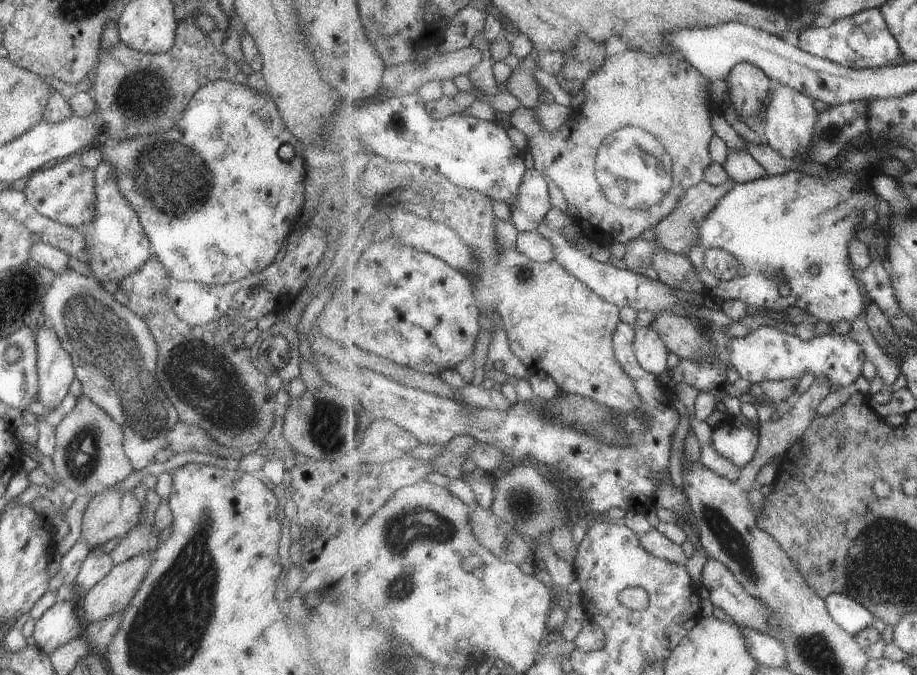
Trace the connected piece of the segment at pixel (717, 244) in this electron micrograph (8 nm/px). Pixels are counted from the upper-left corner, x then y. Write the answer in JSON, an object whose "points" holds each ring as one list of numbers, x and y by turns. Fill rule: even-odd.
{"points":[[876,144,850,147,848,154,838,162,838,170,827,168,828,174,823,177,795,170,780,175,768,175,766,178,747,183,738,183,738,186,722,200,722,204,718,204,718,208,710,218,702,224,702,240,698,240,698,244,687,254,694,262,698,276,706,284,708,293,718,298,722,297,724,301,740,298,749,305,778,310,783,315,784,310,790,306,798,306,830,324,842,320,853,324,854,320,858,320,858,316,862,316,865,312,866,295,862,292,857,273,852,266,848,245,853,238,858,238,857,227,862,226,863,222,870,223,870,218,862,220,862,210,858,206,860,204,870,206,872,196,866,192,856,192,856,188,860,186,858,180,860,176,866,174,868,166,872,162,878,162,878,150,880,148],[711,248,728,250,736,258,740,258,742,270,734,280,724,281,708,270,706,252],[814,267,820,267,821,271,814,273],[786,280,792,284,793,292,784,297,780,286]]}

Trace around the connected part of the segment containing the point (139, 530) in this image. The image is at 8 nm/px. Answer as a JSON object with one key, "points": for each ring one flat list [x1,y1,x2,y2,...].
{"points":[[147,490,146,502,141,510,140,524,133,526,120,540,120,544,109,553,114,565,126,562,142,552,157,549,161,542,159,533,154,530,154,514,162,502,163,500,155,490]]}

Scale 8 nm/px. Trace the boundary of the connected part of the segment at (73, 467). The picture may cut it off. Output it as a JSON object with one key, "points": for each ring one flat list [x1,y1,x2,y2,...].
{"points":[[82,393,77,398,75,408,68,412,56,427,56,448,51,459,53,460,56,476,62,482,61,491,70,491,77,496,92,496,99,492,104,492,107,488,116,487,118,482,122,482,134,470,130,458,124,452,124,432,110,414,104,412,102,408,91,398]]}

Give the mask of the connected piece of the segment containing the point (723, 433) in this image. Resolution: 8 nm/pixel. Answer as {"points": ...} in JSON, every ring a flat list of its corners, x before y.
{"points":[[728,418,712,431,713,448,722,457,744,468,756,458,762,442,759,428,741,425]]}

